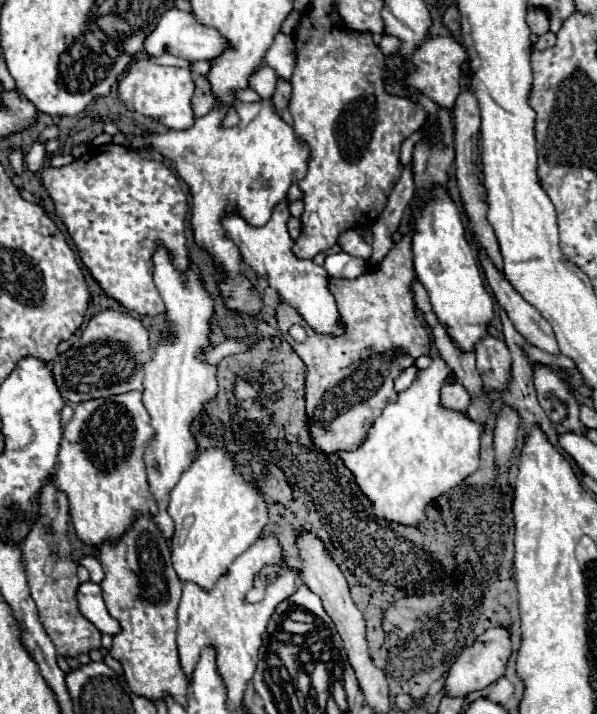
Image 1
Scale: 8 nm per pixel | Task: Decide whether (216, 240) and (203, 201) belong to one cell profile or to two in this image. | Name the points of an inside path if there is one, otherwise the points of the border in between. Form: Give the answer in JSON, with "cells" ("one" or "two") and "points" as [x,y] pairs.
{"cells":"one","points":[[207,223]]}

